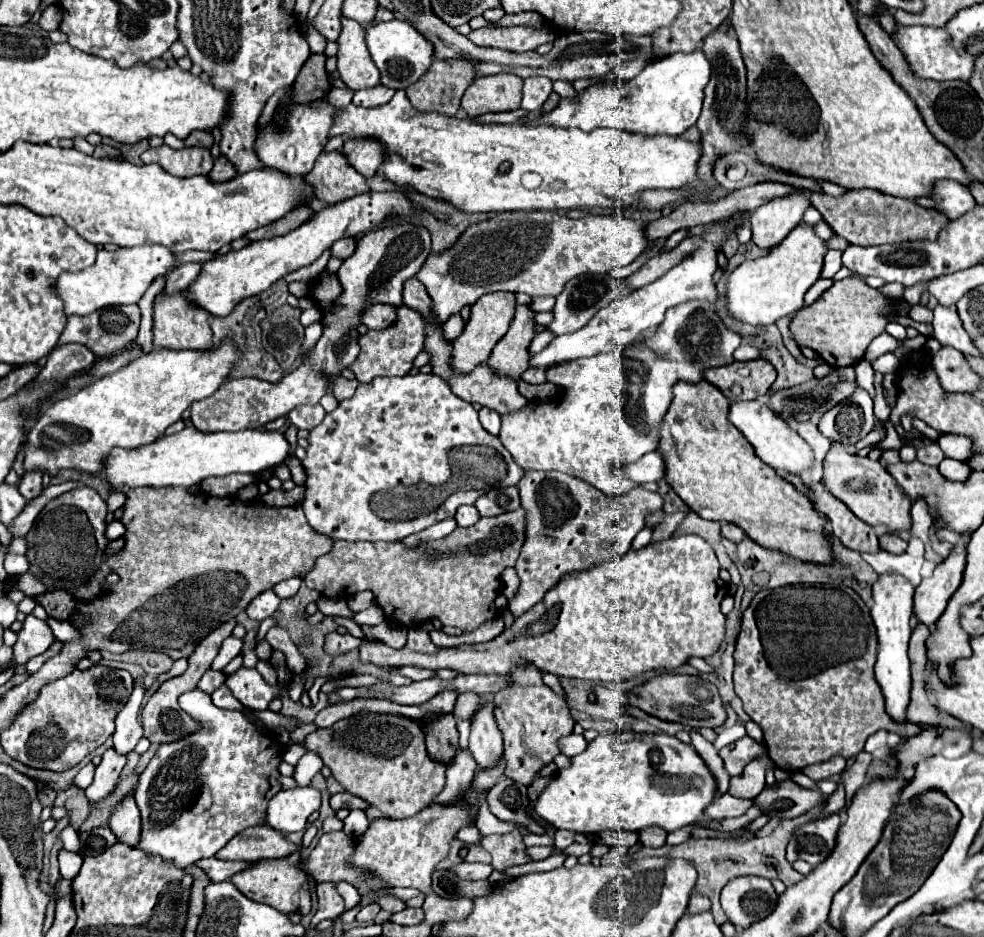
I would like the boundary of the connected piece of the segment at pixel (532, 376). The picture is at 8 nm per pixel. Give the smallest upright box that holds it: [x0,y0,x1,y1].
[523,368,545,384]

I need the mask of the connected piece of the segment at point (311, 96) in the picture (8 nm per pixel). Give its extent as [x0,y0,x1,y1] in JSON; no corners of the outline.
[293,54,329,102]

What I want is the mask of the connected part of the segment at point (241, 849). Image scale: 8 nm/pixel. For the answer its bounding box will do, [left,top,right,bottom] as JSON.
[215,828,295,862]

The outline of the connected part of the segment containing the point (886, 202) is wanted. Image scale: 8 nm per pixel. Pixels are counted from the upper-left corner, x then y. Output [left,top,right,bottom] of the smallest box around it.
[811,188,949,246]

